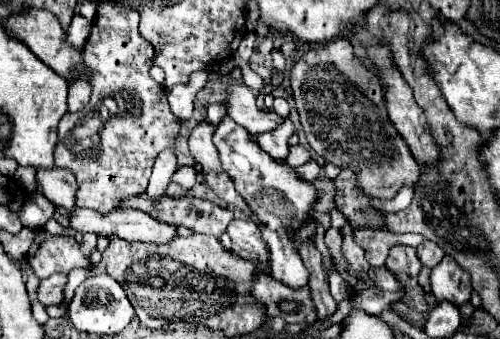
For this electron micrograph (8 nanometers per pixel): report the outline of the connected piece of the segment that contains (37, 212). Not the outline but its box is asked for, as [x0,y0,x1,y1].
[19,192,55,230]

